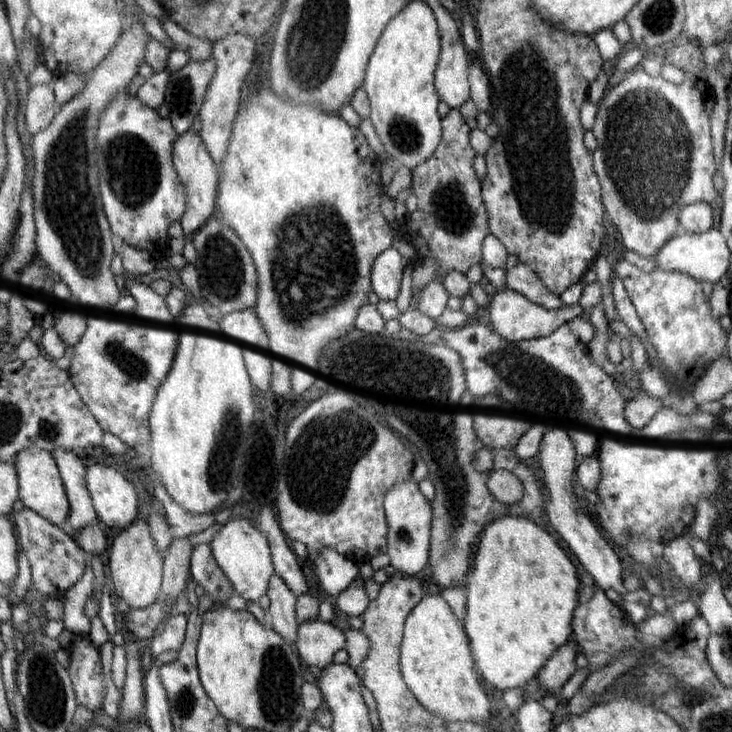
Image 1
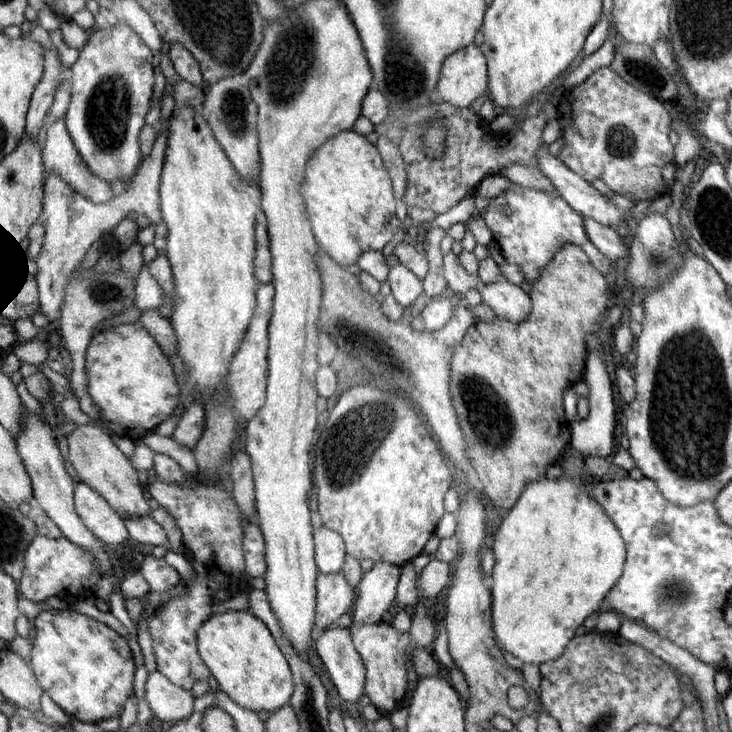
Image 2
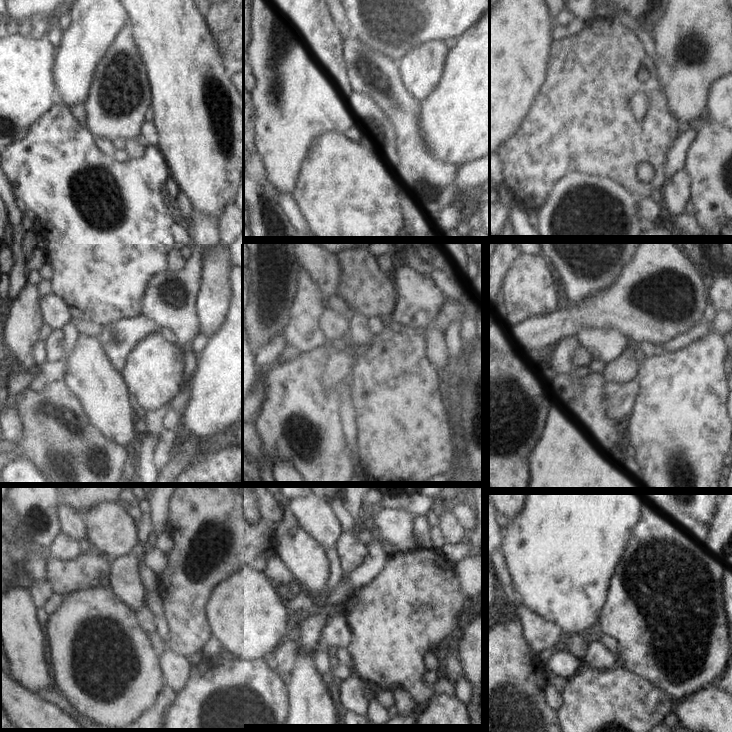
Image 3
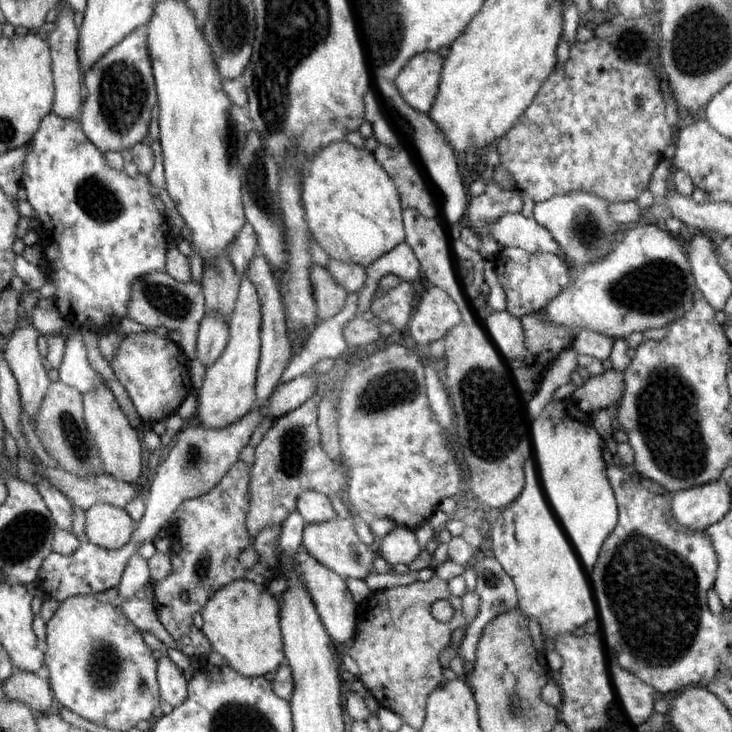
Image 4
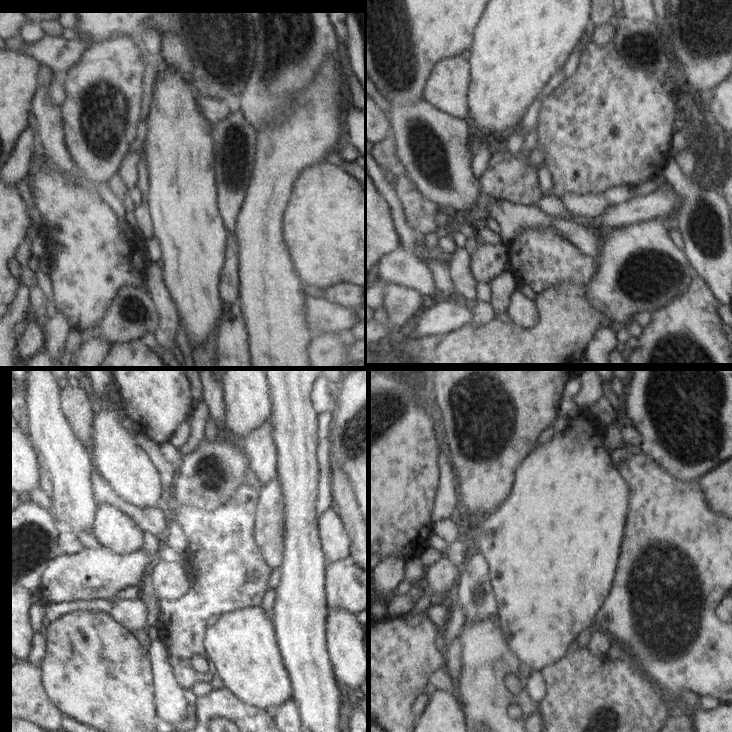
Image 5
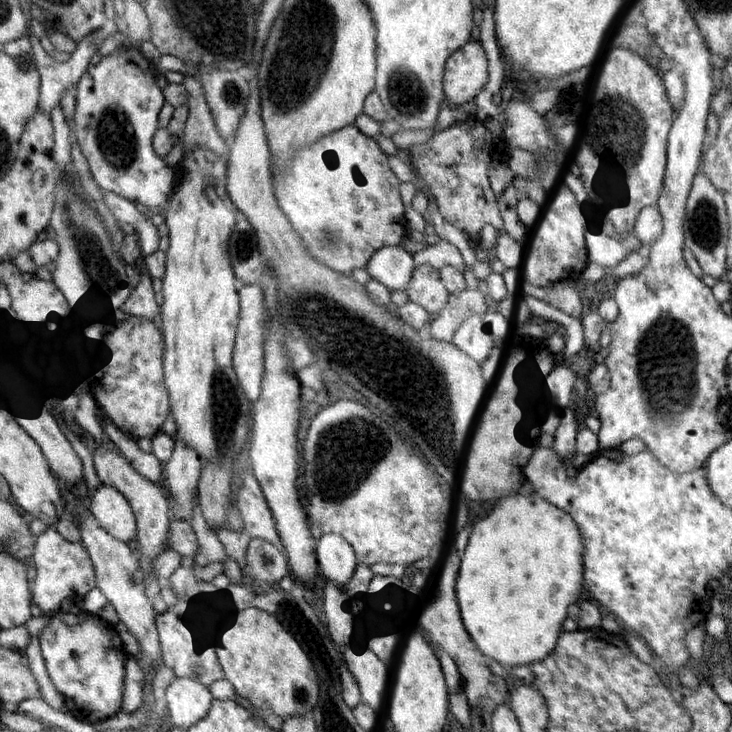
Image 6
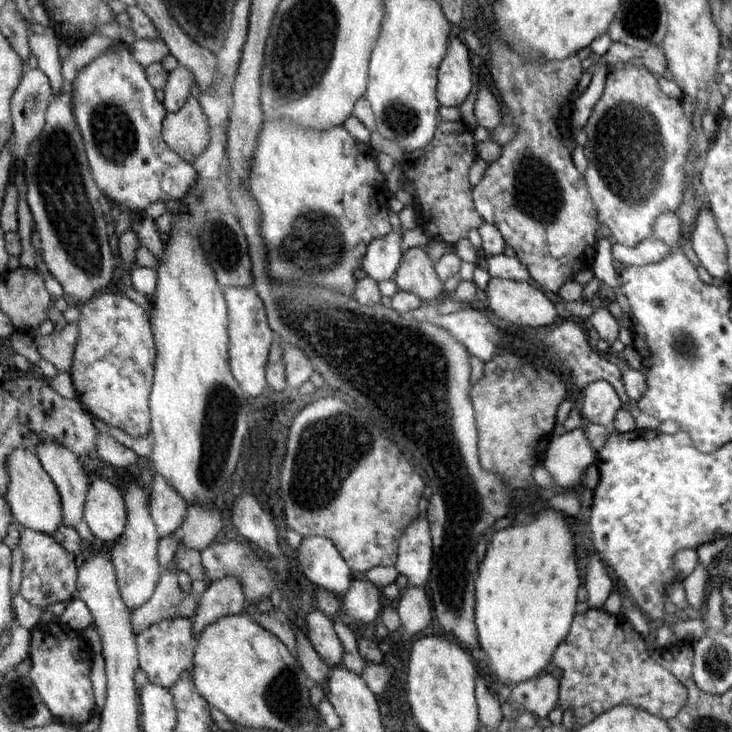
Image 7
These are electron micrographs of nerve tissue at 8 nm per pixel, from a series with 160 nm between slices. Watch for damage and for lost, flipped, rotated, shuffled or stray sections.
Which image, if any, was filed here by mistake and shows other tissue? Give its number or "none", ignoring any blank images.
none

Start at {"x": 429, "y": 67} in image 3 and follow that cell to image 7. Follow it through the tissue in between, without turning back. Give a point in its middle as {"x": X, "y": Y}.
{"x": 456, "y": 83}

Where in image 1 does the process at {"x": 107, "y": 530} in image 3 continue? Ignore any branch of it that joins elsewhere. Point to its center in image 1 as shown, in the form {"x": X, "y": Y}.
{"x": 113, "y": 497}

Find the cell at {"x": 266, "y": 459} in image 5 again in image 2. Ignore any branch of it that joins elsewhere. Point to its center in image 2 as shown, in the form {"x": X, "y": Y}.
{"x": 244, "y": 492}

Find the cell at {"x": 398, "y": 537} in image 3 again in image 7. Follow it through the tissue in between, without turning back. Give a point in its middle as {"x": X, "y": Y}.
{"x": 363, "y": 601}

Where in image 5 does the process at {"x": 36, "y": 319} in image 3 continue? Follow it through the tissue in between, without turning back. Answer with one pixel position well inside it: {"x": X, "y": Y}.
{"x": 73, "y": 501}

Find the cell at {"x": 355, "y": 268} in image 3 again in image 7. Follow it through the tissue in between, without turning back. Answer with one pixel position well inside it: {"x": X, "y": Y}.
{"x": 416, "y": 274}

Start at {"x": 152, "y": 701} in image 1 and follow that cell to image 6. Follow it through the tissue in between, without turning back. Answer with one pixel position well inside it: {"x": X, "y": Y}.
{"x": 188, "y": 702}

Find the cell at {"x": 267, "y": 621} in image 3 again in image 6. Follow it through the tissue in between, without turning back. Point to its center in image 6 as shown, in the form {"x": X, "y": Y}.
{"x": 264, "y": 662}

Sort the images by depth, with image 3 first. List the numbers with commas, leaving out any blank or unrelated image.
3, 4, 5, 2, 6, 7, 1

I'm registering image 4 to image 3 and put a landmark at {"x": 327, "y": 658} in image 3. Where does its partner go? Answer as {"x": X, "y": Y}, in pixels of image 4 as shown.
{"x": 338, "y": 667}

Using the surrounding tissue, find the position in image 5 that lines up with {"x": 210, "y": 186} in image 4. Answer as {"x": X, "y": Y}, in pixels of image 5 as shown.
{"x": 192, "y": 205}

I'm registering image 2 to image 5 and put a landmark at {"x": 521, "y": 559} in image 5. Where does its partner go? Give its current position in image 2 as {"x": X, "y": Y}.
{"x": 527, "y": 561}

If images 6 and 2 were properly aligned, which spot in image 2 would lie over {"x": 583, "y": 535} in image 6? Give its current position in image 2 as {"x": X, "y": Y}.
{"x": 605, "y": 543}

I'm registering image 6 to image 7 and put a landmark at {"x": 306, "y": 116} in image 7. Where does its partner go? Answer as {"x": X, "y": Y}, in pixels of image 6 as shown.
{"x": 316, "y": 108}

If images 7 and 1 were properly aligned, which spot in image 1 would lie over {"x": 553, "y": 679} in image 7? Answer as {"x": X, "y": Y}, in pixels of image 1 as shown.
{"x": 560, "y": 666}

